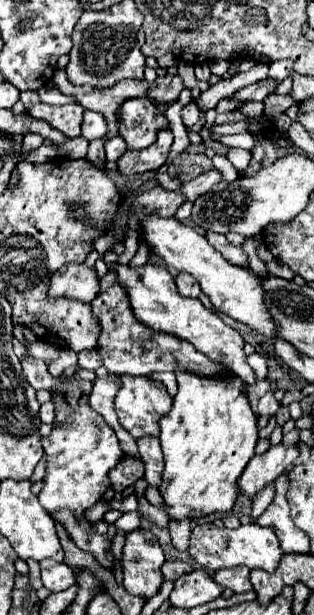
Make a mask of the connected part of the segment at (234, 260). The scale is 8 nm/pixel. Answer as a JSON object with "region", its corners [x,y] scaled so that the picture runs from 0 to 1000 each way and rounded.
{"region":[[[656,374],[656,390],[669,390],[669,400],[682,400],[732,429],[758,429],[771,436],[790,436],[790,423],[783,423],[783,413],[771,403],[752,403],[739,400],[713,380],[682,380],[669,374]]]}

